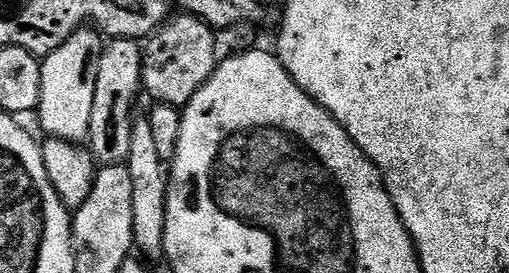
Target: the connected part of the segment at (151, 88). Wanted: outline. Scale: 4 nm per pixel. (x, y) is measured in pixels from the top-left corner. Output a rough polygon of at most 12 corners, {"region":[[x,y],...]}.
{"region":[[171,16],[145,42],[142,88],[185,107],[220,54],[215,30]]}

